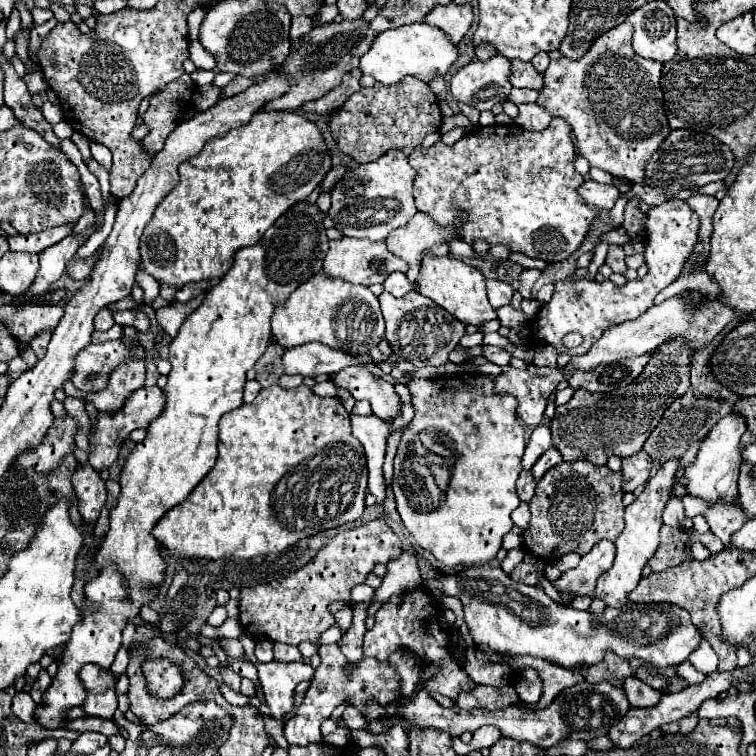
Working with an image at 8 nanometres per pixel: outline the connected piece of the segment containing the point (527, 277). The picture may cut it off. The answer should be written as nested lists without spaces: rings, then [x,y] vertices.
[[[524,270],[520,272],[520,284],[518,284],[518,292],[522,294],[522,298],[532,298],[532,286],[534,282],[540,278],[540,270]]]

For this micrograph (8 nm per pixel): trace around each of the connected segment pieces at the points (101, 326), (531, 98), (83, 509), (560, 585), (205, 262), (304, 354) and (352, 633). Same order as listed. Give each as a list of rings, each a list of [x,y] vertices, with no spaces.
[[[104,308],[102,312],[98,312],[96,320],[94,320],[94,326],[96,326],[96,330],[110,330],[114,326],[114,318],[112,318],[110,310]]]
[[[512,88],[512,94],[510,94],[510,100],[514,104],[530,104],[530,102],[536,102],[536,98],[538,98],[536,90],[524,90],[524,88]]]
[[[88,462],[78,464],[78,468],[72,474],[72,486],[78,496],[80,514],[86,522],[96,524],[98,514],[106,502],[106,486],[104,480],[98,476],[98,472],[88,466]]]
[[[600,540],[594,544],[594,548],[582,556],[580,564],[562,574],[560,580],[554,582],[556,590],[570,590],[578,596],[588,596],[590,592],[594,592],[596,580],[600,578],[600,574],[604,574],[606,570],[610,570],[612,562],[616,556],[616,546],[610,540]]]
[[[260,110],[250,124],[246,126],[240,126],[240,128],[232,128],[230,132],[226,132],[224,136],[220,138],[210,138],[210,142],[204,144],[202,152],[186,162],[182,162],[178,166],[178,172],[180,172],[180,184],[158,204],[152,220],[146,224],[144,228],[144,234],[140,238],[140,254],[142,254],[142,268],[152,274],[160,284],[170,284],[170,286],[176,286],[176,288],[182,288],[184,284],[188,282],[200,282],[200,280],[220,280],[230,268],[232,268],[232,262],[234,262],[234,254],[244,248],[244,246],[254,246],[260,242],[262,234],[282,216],[286,214],[292,206],[300,204],[302,200],[306,200],[312,190],[322,182],[322,178],[326,176],[326,172],[332,168],[330,164],[330,152],[326,148],[326,142],[322,138],[322,132],[318,128],[316,122],[312,122],[310,118],[298,114],[298,112],[288,112],[288,110]]]
[[[320,342],[290,348],[282,356],[286,374],[300,374],[300,376],[310,376],[310,378],[316,378],[320,374],[334,374],[352,364],[360,366],[360,364],[372,364],[372,362],[374,360],[370,358],[370,354],[352,356],[342,350],[324,346]]]
[[[356,602],[354,604],[354,620],[352,620],[352,626],[344,632],[342,640],[338,642],[338,646],[342,648],[344,656],[350,660],[350,662],[358,662],[362,658],[362,640],[364,640],[364,634],[366,634],[366,612],[368,612],[368,606],[370,602]]]

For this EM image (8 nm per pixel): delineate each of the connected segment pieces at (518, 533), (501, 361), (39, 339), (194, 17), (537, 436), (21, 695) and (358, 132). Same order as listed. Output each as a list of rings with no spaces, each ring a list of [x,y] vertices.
[[[514,526],[514,528],[504,536],[502,548],[504,548],[504,550],[512,550],[512,548],[516,548],[516,546],[520,546],[520,544],[522,544],[522,530],[520,530],[518,526]]]
[[[484,346],[484,358],[490,360],[492,364],[498,364],[498,366],[508,366],[510,360],[512,360],[512,354],[504,348],[490,348],[490,346]]]
[[[42,332],[40,336],[36,336],[32,342],[30,342],[30,348],[34,350],[36,358],[42,360],[44,354],[46,354],[46,346],[48,346],[48,340],[50,340],[50,332]]]
[[[204,7],[194,9],[187,18],[187,24],[189,29],[189,40],[198,40],[201,23],[204,16],[207,13],[207,9]]]
[[[540,424],[538,428],[534,428],[534,432],[532,432],[532,436],[530,436],[530,442],[528,442],[528,446],[526,446],[526,452],[524,452],[524,456],[522,456],[522,466],[524,466],[524,470],[530,470],[530,468],[536,464],[536,460],[538,460],[548,448],[550,448],[550,428],[544,426],[544,424]]]
[[[18,692],[12,700],[12,712],[22,720],[22,722],[32,722],[32,712],[36,708],[36,702],[30,698],[26,692]]]
[[[404,78],[394,86],[376,82],[372,88],[360,88],[330,116],[330,132],[338,148],[356,162],[374,162],[390,148],[418,148],[426,134],[438,132],[442,114],[438,98],[426,82]]]

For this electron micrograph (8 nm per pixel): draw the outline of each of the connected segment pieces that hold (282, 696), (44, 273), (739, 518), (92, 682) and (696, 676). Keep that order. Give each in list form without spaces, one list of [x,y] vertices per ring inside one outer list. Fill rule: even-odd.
[[[246,632],[239,636],[247,660],[258,668],[258,678],[264,688],[266,702],[272,710],[272,718],[282,720],[286,712],[292,710],[294,704],[294,688],[302,680],[310,680],[314,676],[314,668],[306,662],[280,662],[272,660],[268,664],[260,663],[254,655],[255,641]]]
[[[88,226],[86,230],[70,234],[64,240],[60,240],[58,244],[42,250],[38,254],[38,258],[40,258],[38,276],[36,276],[34,284],[30,286],[30,290],[26,290],[26,294],[44,294],[46,290],[50,290],[50,284],[54,284],[62,276],[68,262],[74,258],[76,250],[92,236],[92,232],[94,232],[94,228]]]
[[[684,496],[684,508],[686,508],[688,518],[694,518],[698,514],[704,516],[710,530],[722,540],[722,544],[726,548],[730,546],[730,536],[748,522],[748,516],[742,514],[742,508],[738,502],[722,500],[722,502],[710,504],[702,498]]]
[[[86,664],[80,670],[80,680],[86,688],[86,702],[84,712],[88,716],[96,716],[102,720],[112,720],[116,706],[118,706],[118,694],[114,690],[114,676],[110,670],[102,670],[94,664]]]
[[[682,662],[682,666],[678,666],[676,670],[678,670],[678,674],[680,674],[688,684],[700,684],[700,680],[706,678],[706,674],[698,672],[690,662]]]

